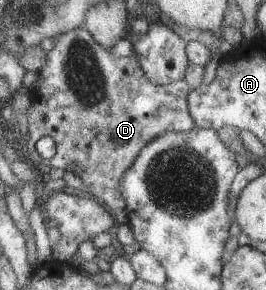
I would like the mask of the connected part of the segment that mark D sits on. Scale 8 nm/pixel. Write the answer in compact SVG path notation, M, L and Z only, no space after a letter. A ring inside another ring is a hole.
M85 27L75 28L69 32L63 32L59 36L55 36L53 39L54 47L47 54L47 64L45 64L45 70L41 70L41 82L37 88L33 88L29 93L31 94L31 100L33 100L33 106L29 110L28 116L28 134L29 140L25 143L27 148L27 155L31 159L31 162L35 162L37 167L48 172L50 169L60 169L65 171L70 171L74 175L77 175L83 183L82 189L88 193L97 197L97 200L101 200L105 206L108 206L110 211L120 212L124 209L124 196L121 193L121 179L124 178L124 175L128 172L128 169L136 161L140 152L148 145L149 140L156 139L157 136L161 135L161 132L167 132L167 130L173 130L174 132L182 131L187 132L193 128L194 123L191 120L191 116L188 112L188 105L186 102L186 97L189 92L185 80L180 79L179 81L170 82L167 85L159 85L151 80L148 80L148 77L145 75L143 69L140 68L140 65L137 63L137 60L134 57L115 57L112 56L107 50L103 49L97 40L93 37L93 34L89 32ZM44 136L49 136L56 144L56 153L52 159L43 159L41 154L37 152L35 144L37 140L43 138Z

